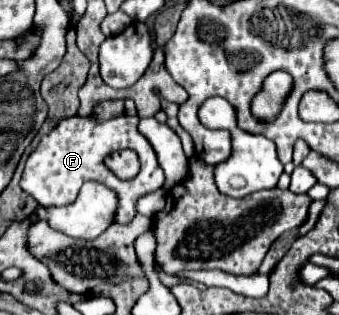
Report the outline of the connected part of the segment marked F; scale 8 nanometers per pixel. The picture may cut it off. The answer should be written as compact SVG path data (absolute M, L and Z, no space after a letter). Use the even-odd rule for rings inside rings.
M125 114L105 121L95 123L91 117L74 116L59 121L57 127L53 127L37 145L37 149L27 157L25 171L21 175L21 189L31 195L39 205L69 205L77 199L77 193L85 181L97 181L109 189L113 189L119 197L119 219L115 223L129 223L135 217L135 203L141 195L157 191L165 183L163 169L157 163L157 155L147 143L147 139L137 129L139 117L129 117ZM117 149L135 149L139 153L141 161L141 173L131 181L117 179L105 165L105 155L117 151Z

